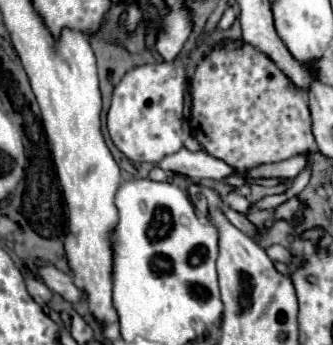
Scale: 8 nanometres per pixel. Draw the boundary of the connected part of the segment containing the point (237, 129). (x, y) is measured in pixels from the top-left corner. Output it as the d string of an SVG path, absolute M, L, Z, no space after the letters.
M239 44L233 50L211 50L191 78L191 134L203 150L235 170L281 162L315 148L311 116L303 94L261 52Z

